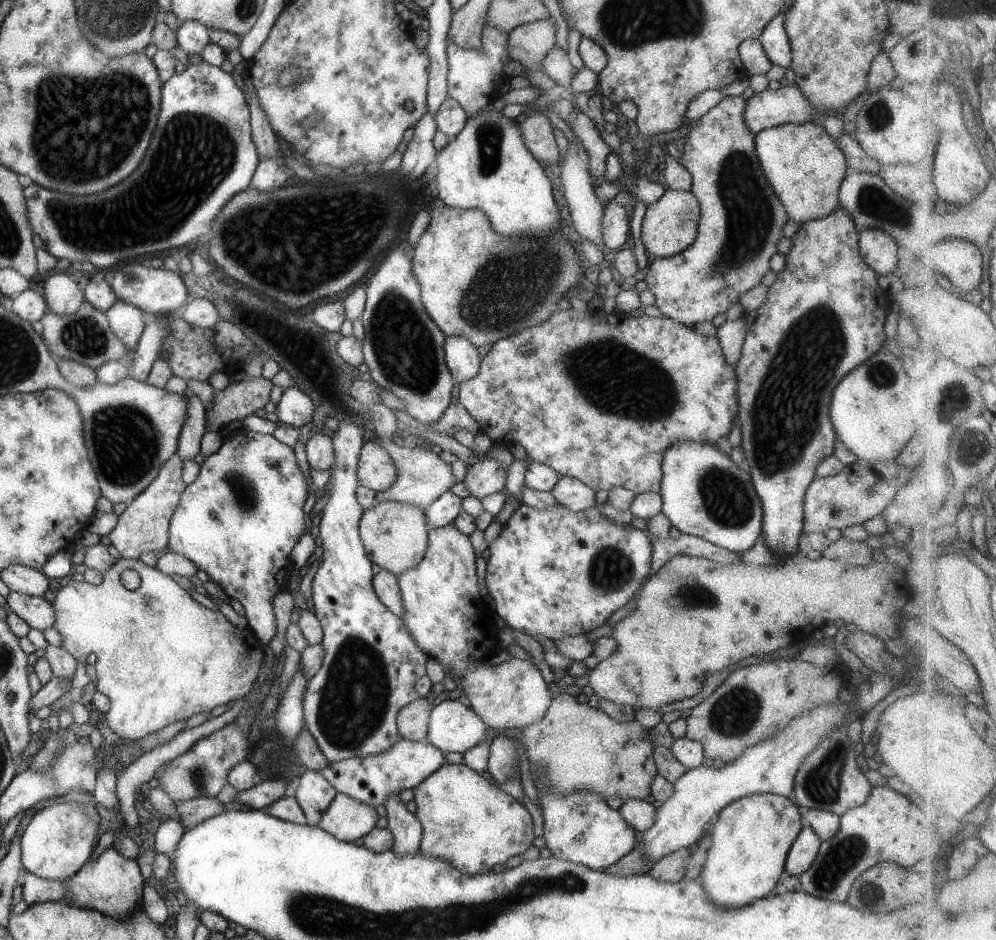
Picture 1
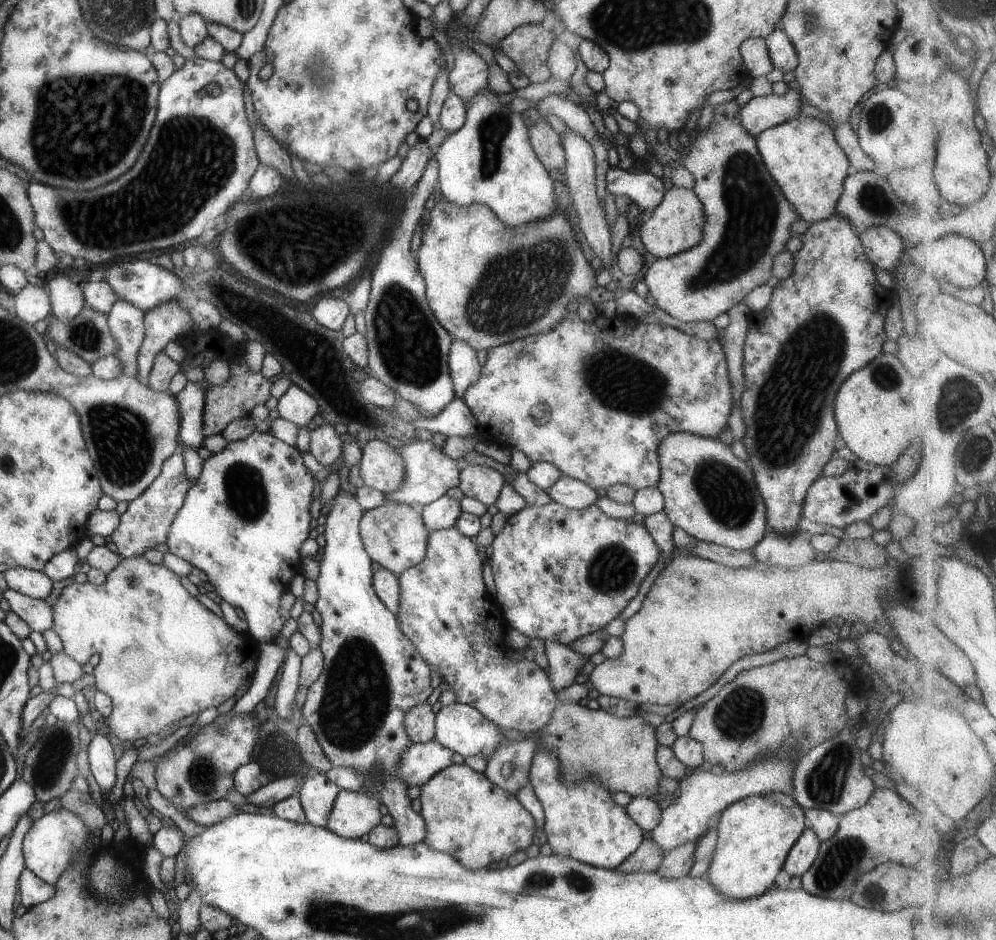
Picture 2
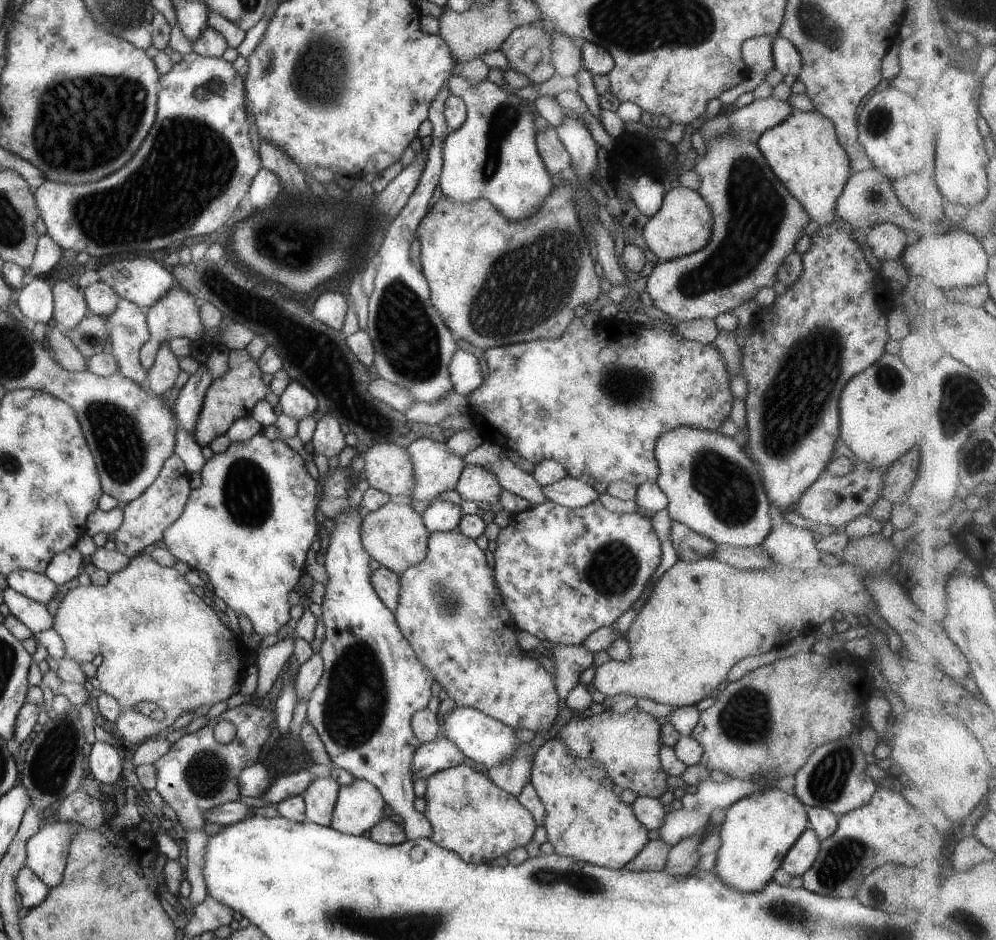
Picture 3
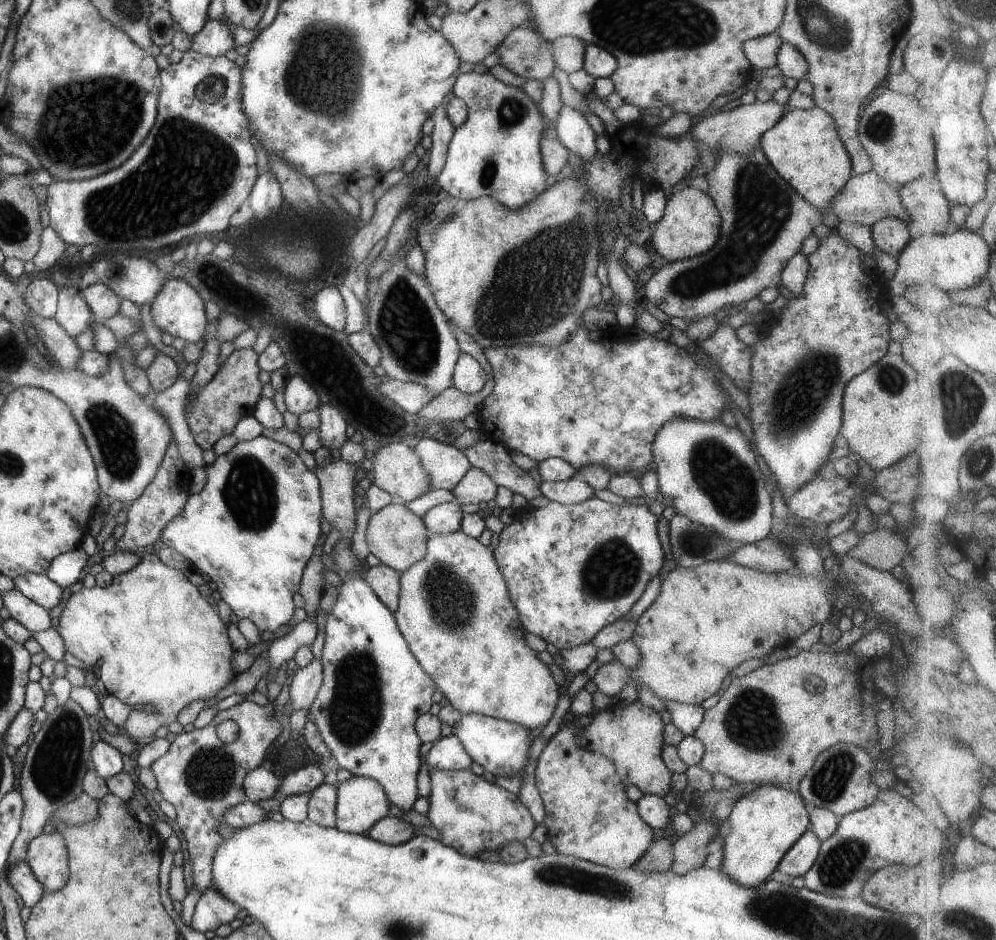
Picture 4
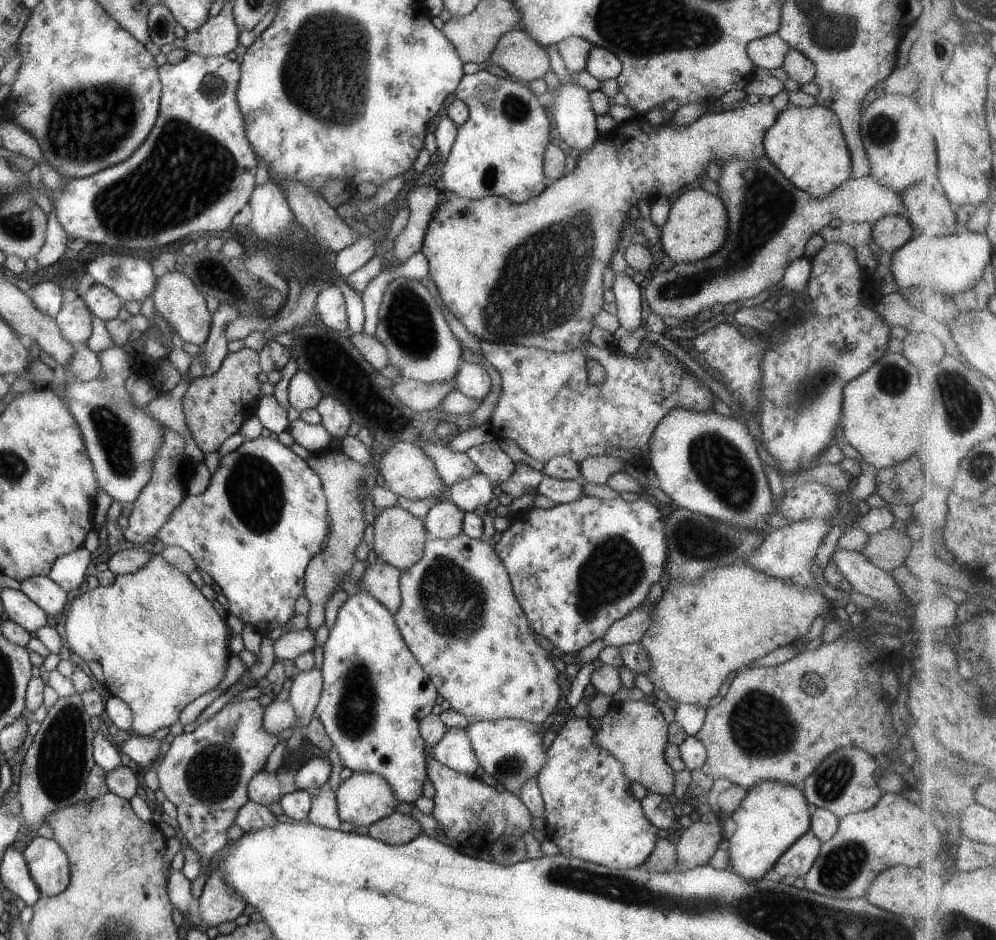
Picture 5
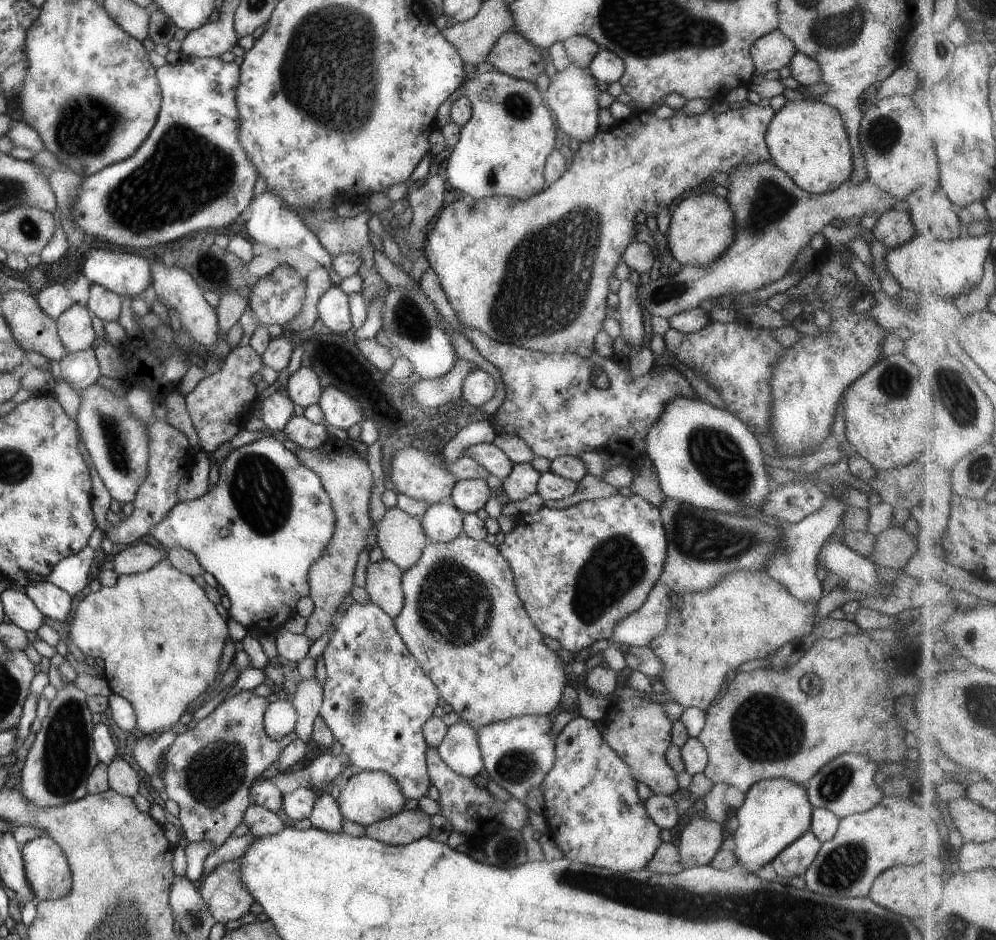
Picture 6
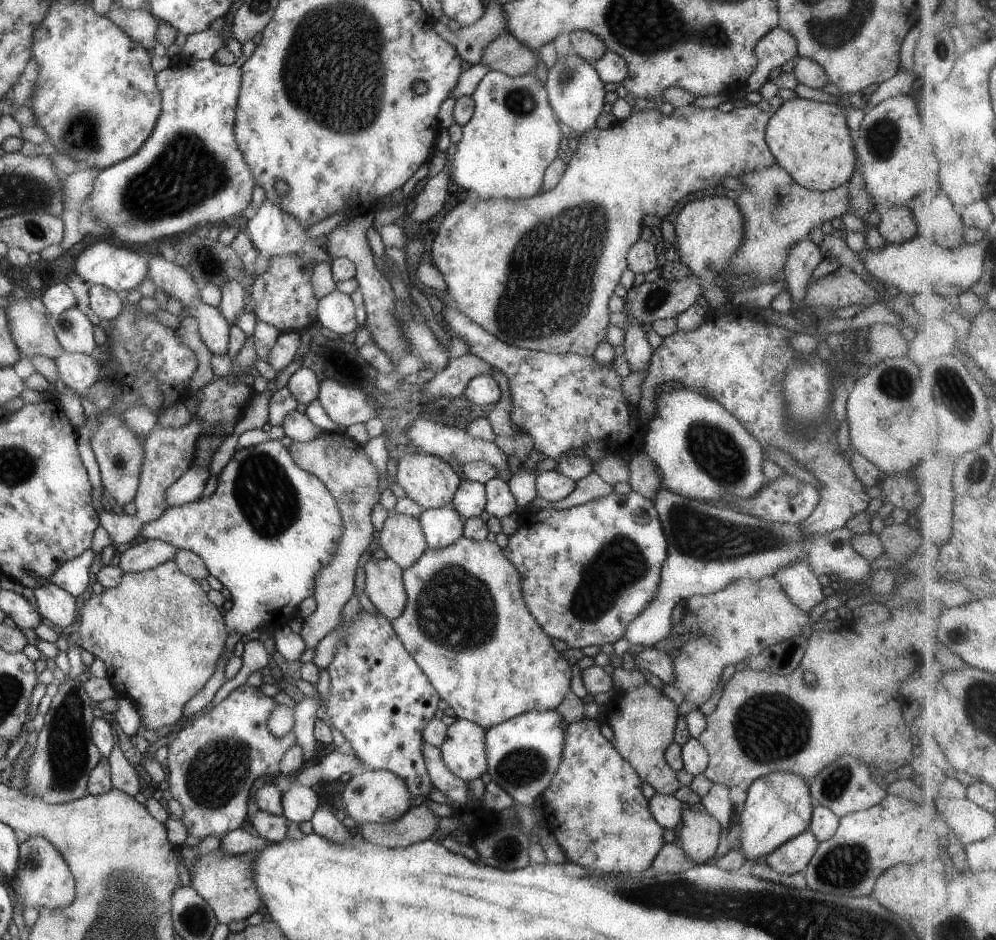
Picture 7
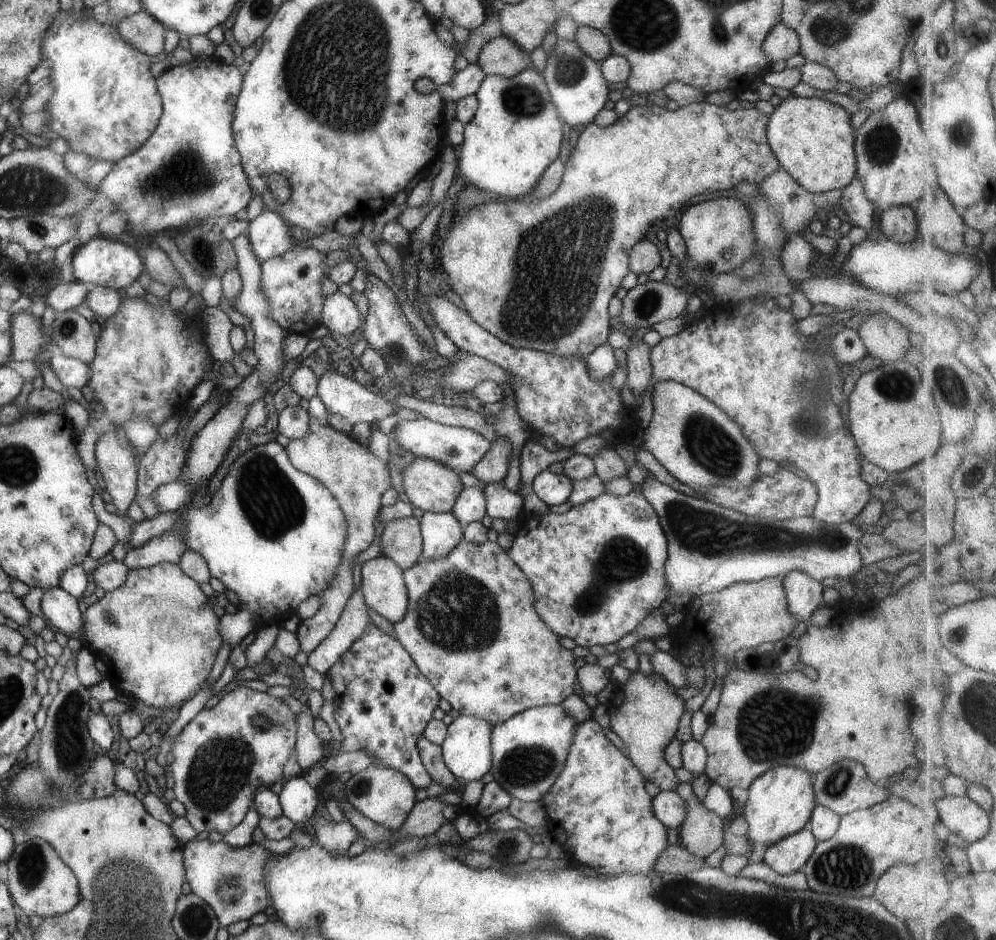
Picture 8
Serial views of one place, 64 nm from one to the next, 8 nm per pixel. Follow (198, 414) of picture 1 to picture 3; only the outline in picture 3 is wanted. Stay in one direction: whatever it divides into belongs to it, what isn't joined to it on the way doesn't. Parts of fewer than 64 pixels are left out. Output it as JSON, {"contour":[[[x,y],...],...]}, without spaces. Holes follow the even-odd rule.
{"contour":[[[199,363],[199,365],[196,372],[189,375],[188,380],[181,387],[175,406],[172,408],[176,422],[191,438],[194,438],[193,428],[195,428],[195,420],[197,420],[205,390],[212,381],[205,363]]]}

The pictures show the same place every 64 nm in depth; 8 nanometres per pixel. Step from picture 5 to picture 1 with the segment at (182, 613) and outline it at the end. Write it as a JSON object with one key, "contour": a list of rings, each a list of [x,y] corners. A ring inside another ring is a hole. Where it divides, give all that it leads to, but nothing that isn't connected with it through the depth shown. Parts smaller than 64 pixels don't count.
{"contour":[[[119,559],[116,560],[104,573],[102,573],[101,584],[92,585],[82,581],[69,581],[65,586],[59,588],[52,602],[55,613],[53,628],[59,632],[61,636],[61,648],[65,649],[79,663],[84,663],[85,658],[89,654],[95,654],[95,686],[94,688],[100,693],[105,694],[109,698],[109,710],[104,714],[102,720],[109,729],[122,738],[123,740],[139,740],[147,734],[157,732],[167,726],[173,724],[177,720],[185,720],[195,714],[203,714],[210,712],[215,706],[221,704],[230,705],[239,698],[243,698],[255,684],[261,662],[263,662],[263,645],[255,638],[255,635],[246,625],[237,625],[231,622],[227,612],[213,610],[203,607],[189,596],[183,588],[180,588],[171,578],[170,575],[159,572],[155,566],[145,566],[139,559]],[[123,570],[135,570],[140,578],[140,584],[134,590],[126,589],[120,582],[120,574]]]}

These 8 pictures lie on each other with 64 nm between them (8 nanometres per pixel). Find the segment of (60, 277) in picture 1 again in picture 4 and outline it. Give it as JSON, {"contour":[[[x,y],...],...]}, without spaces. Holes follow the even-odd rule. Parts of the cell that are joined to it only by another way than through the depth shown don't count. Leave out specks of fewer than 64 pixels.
{"contour":[[[59,287],[58,290],[56,311],[53,318],[65,330],[65,334],[69,338],[75,338],[92,321],[92,314],[80,290],[73,296],[65,294],[64,287]]]}

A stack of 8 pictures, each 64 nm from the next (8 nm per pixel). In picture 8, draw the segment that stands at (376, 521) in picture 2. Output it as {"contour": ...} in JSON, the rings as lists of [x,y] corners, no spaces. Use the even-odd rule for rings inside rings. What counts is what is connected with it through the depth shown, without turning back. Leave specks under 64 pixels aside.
{"contour":[[[412,516],[389,520],[383,525],[383,533],[379,538],[383,556],[389,558],[402,572],[414,566],[422,552],[420,525]]]}

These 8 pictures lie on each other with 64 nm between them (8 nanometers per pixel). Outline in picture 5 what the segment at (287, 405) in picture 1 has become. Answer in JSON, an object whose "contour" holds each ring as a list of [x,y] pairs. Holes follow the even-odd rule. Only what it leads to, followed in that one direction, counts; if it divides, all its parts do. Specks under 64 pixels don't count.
{"contour":[[[295,372],[288,381],[287,398],[289,406],[295,410],[315,408],[323,395],[317,384],[305,372]]]}

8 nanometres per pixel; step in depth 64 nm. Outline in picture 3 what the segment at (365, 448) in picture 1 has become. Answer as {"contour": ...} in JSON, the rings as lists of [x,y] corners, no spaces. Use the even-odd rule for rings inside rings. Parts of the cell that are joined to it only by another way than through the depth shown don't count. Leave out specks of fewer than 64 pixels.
{"contour":[[[375,443],[365,450],[361,480],[390,496],[409,496],[413,490],[413,468],[404,446]]]}

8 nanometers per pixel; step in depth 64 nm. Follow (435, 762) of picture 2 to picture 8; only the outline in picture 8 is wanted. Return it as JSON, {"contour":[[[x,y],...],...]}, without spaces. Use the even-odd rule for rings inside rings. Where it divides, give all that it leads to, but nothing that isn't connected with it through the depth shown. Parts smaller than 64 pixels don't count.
{"contour":[[[457,716],[449,726],[446,726],[446,736],[440,745],[443,763],[453,774],[465,784],[479,780],[490,771],[490,730],[484,721],[474,717]]]}

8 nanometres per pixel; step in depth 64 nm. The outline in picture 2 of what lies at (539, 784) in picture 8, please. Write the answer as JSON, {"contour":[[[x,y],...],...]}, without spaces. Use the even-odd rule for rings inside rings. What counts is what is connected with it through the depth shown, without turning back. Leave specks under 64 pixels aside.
{"contour":[[[449,702],[448,706],[440,706],[434,715],[434,728],[435,732],[432,740],[439,742],[445,748],[449,748],[450,752],[457,752],[463,758],[479,755],[488,761],[493,754],[493,750],[501,744],[501,740],[505,740],[501,728],[491,724],[475,708],[463,703]]]}

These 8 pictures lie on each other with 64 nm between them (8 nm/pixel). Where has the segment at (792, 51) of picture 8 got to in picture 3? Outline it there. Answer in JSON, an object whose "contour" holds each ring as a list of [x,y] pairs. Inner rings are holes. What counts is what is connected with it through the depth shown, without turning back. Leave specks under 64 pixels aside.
{"contour":[[[773,35],[751,37],[744,40],[740,46],[741,58],[749,72],[768,72],[774,68],[771,56]]]}

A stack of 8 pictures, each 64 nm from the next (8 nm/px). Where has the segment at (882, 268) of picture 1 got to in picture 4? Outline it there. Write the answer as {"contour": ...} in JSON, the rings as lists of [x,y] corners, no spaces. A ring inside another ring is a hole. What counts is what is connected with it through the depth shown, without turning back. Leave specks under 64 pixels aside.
{"contour":[[[883,218],[870,226],[871,240],[877,250],[897,256],[911,239],[914,229],[897,218]]]}

